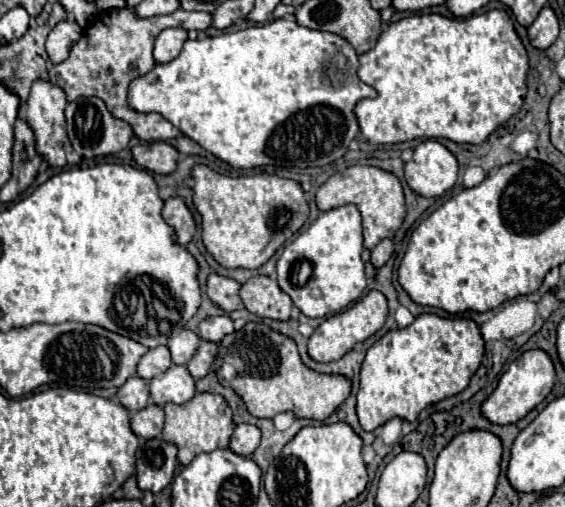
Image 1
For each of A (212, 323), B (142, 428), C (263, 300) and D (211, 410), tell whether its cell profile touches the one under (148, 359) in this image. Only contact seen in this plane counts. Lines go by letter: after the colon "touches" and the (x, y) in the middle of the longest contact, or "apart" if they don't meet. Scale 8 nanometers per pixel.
A: apart
B: apart
C: apart
D: apart

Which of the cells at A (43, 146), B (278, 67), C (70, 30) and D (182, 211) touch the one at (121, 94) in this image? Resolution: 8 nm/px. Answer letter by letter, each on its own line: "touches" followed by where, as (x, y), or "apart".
A: touches (61, 89)
B: touches (149, 112)
C: touches (69, 51)
D: apart

